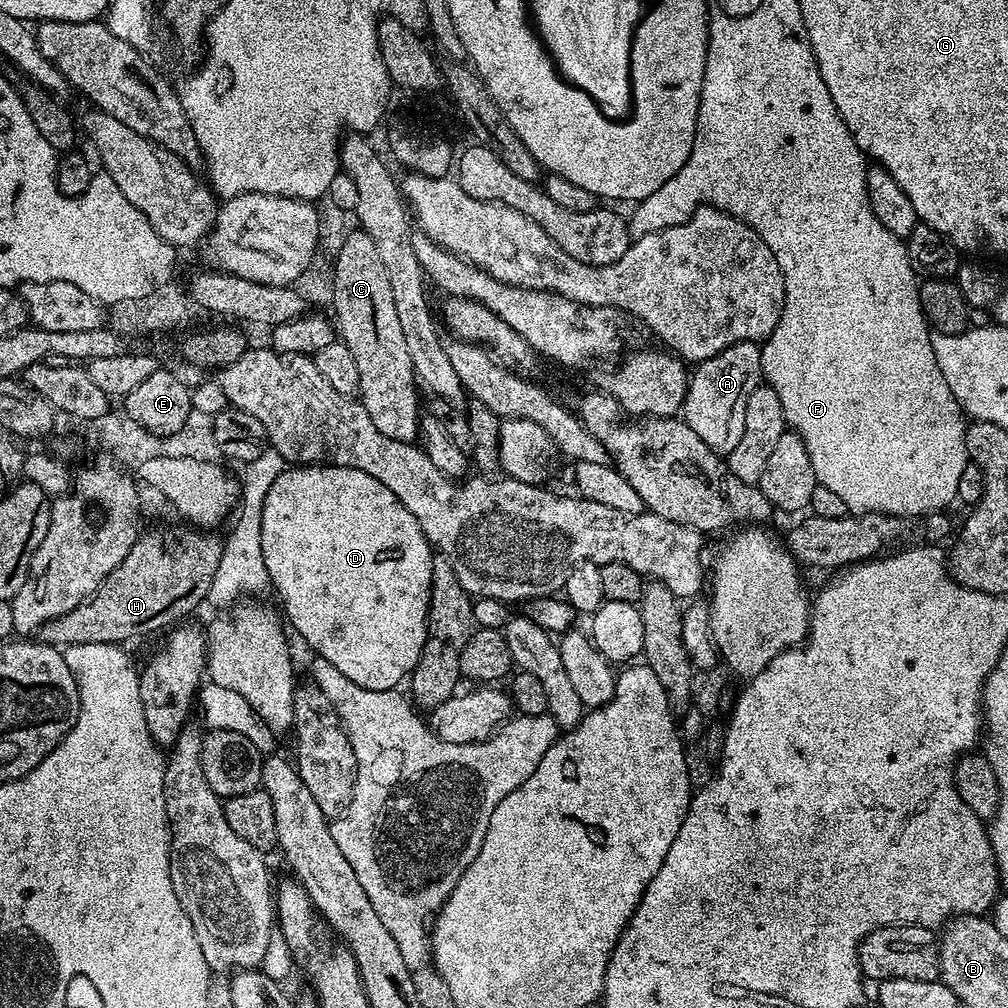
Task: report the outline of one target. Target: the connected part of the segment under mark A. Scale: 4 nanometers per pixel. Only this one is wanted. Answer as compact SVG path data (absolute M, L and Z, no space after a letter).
M751 340L731 344L714 358L701 360L695 365L688 381L688 394L684 399L682 419L685 424L710 446L710 450L727 454L738 446L746 430L746 404L750 394L762 382L760 374L761 345Z

